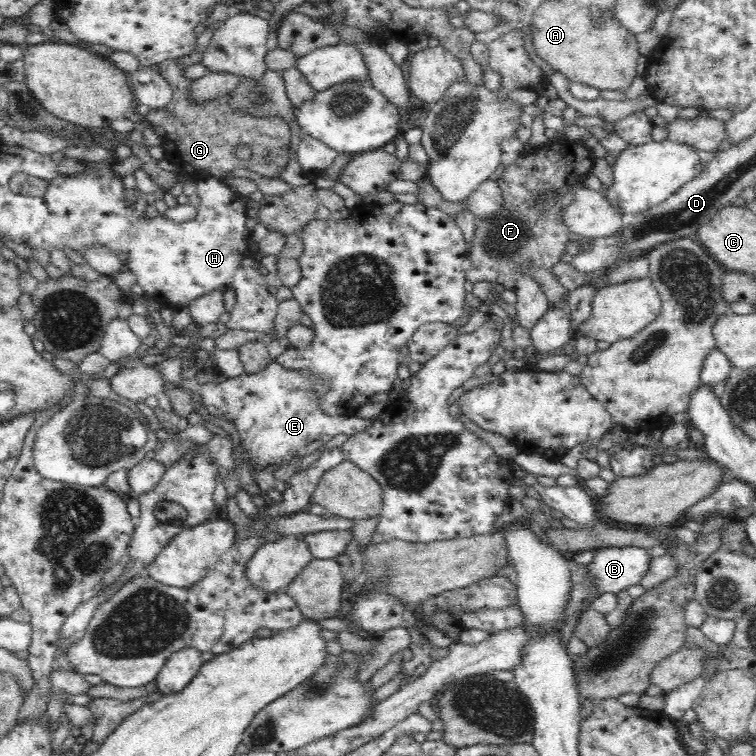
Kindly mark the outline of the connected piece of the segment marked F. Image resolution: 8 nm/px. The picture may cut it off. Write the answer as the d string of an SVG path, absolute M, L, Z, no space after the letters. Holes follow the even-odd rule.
M552 140L550 143L546 144L546 146L542 146L542 148L537 148L534 150L534 152L528 152L528 154L524 153L523 155L518 158L518 160L515 160L514 163L511 163L508 165L502 176L498 178L496 181L499 184L499 187L501 188L501 191L503 192L503 207L502 210L499 210L493 217L490 218L490 220L482 220L477 221L476 225L476 231L474 234L474 237L472 238L472 245L470 252L468 252L468 262L470 263L469 266L467 266L467 269L465 271L465 277L470 280L470 282L482 282L483 280L486 280L488 282L498 282L498 284L502 284L502 286L506 290L512 290L514 294L517 296L517 301L515 302L515 308L517 310L517 319L520 325L522 325L524 328L528 328L528 330L531 330L531 328L548 312L549 308L551 307L551 304L549 303L549 300L547 299L547 296L544 294L544 291L542 290L542 287L540 287L540 283L530 275L530 273L524 273L522 271L522 268L526 268L526 266L535 266L536 268L552 268L554 264L558 264L562 260L562 256L566 254L566 244L568 242L589 242L590 240L583 238L582 236L579 236L578 234L573 234L569 227L564 223L564 216L562 215L562 208L566 208L568 204L572 204L572 200L574 200L574 192L572 192L572 186L574 184L578 184L580 182L583 182L585 180L585 177L590 174L594 168L595 164L595 157L591 154L591 152L582 144L581 142L569 142L568 140L563 140L559 143L552 143ZM546 190L549 190L550 192L553 192L555 194L555 203L552 203L547 210L542 207L538 207L536 205L536 198L538 198L538 194L544 194Z

